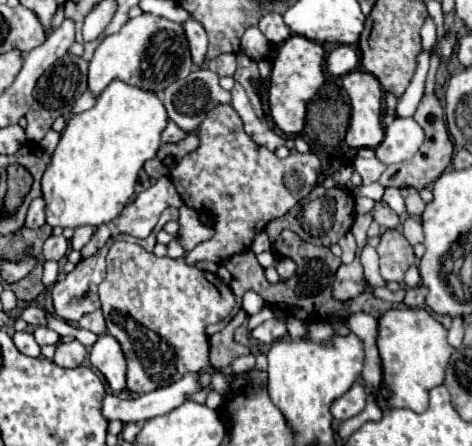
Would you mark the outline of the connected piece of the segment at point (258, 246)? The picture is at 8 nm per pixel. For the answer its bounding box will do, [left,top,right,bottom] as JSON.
[251,233,271,254]

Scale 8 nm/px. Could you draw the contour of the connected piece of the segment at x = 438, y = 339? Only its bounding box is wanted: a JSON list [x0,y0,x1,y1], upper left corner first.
[377,307,455,413]

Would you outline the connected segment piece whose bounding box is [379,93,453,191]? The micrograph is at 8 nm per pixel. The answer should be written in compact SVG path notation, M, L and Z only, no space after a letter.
M429 93L421 99L413 119L423 127L425 131L425 141L421 145L421 149L417 151L417 155L411 161L401 161L397 165L389 165L385 169L385 173L381 175L379 183L383 187L415 187L417 191L421 191L423 187L431 185L435 179L439 179L439 175L449 167L451 159L453 159L453 141L449 137L447 125L445 125L445 117L443 117L443 107L441 101L437 99L435 93Z

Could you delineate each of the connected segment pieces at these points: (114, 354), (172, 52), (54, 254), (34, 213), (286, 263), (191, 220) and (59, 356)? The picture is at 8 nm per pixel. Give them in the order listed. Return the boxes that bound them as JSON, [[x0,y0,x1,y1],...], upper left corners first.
[[89,335,125,391],[87,13,193,97],[43,235,69,261],[25,197,45,229],[276,257,297,280],[177,205,213,251],[55,341,87,367]]

